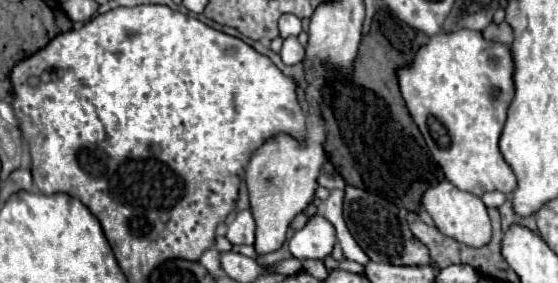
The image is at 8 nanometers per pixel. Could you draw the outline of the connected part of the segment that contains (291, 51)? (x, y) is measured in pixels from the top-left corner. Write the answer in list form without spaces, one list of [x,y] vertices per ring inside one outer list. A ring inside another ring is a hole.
[[[287,37],[287,39],[283,39],[283,47],[281,47],[281,59],[283,59],[283,63],[285,65],[295,65],[295,63],[299,63],[299,61],[303,61],[303,57],[305,57],[305,47],[299,43],[299,39],[297,37]]]

